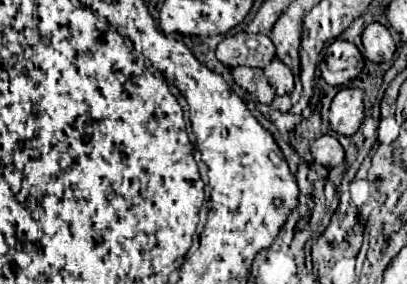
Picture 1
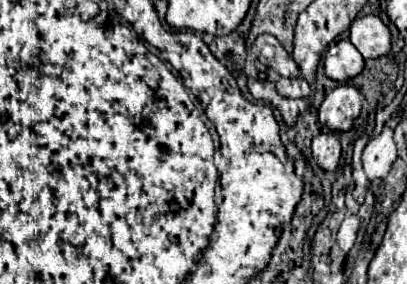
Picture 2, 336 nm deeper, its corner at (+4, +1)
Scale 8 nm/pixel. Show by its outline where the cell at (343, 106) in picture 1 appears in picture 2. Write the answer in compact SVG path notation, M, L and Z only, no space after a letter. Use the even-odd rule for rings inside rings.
M340 85L332 89L318 109L321 125L332 131L348 131L354 125L354 119L360 115L362 95L350 85Z

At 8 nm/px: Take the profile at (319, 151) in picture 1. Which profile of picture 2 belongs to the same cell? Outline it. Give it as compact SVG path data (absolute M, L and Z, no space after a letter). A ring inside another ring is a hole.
M322 133L312 139L312 157L324 171L334 171L340 161L340 141L334 133Z

